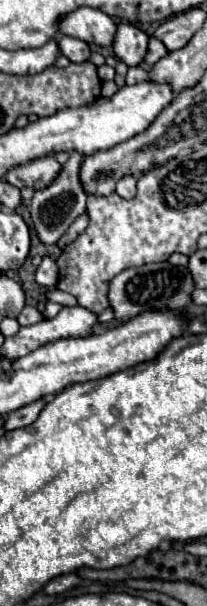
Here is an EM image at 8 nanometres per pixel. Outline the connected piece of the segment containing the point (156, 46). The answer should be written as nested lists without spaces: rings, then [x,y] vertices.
[[[150,37],[150,43],[148,43],[148,51],[146,51],[146,57],[144,57],[144,63],[148,67],[152,67],[158,59],[162,59],[164,55],[168,53],[168,49],[156,39],[156,37]]]

